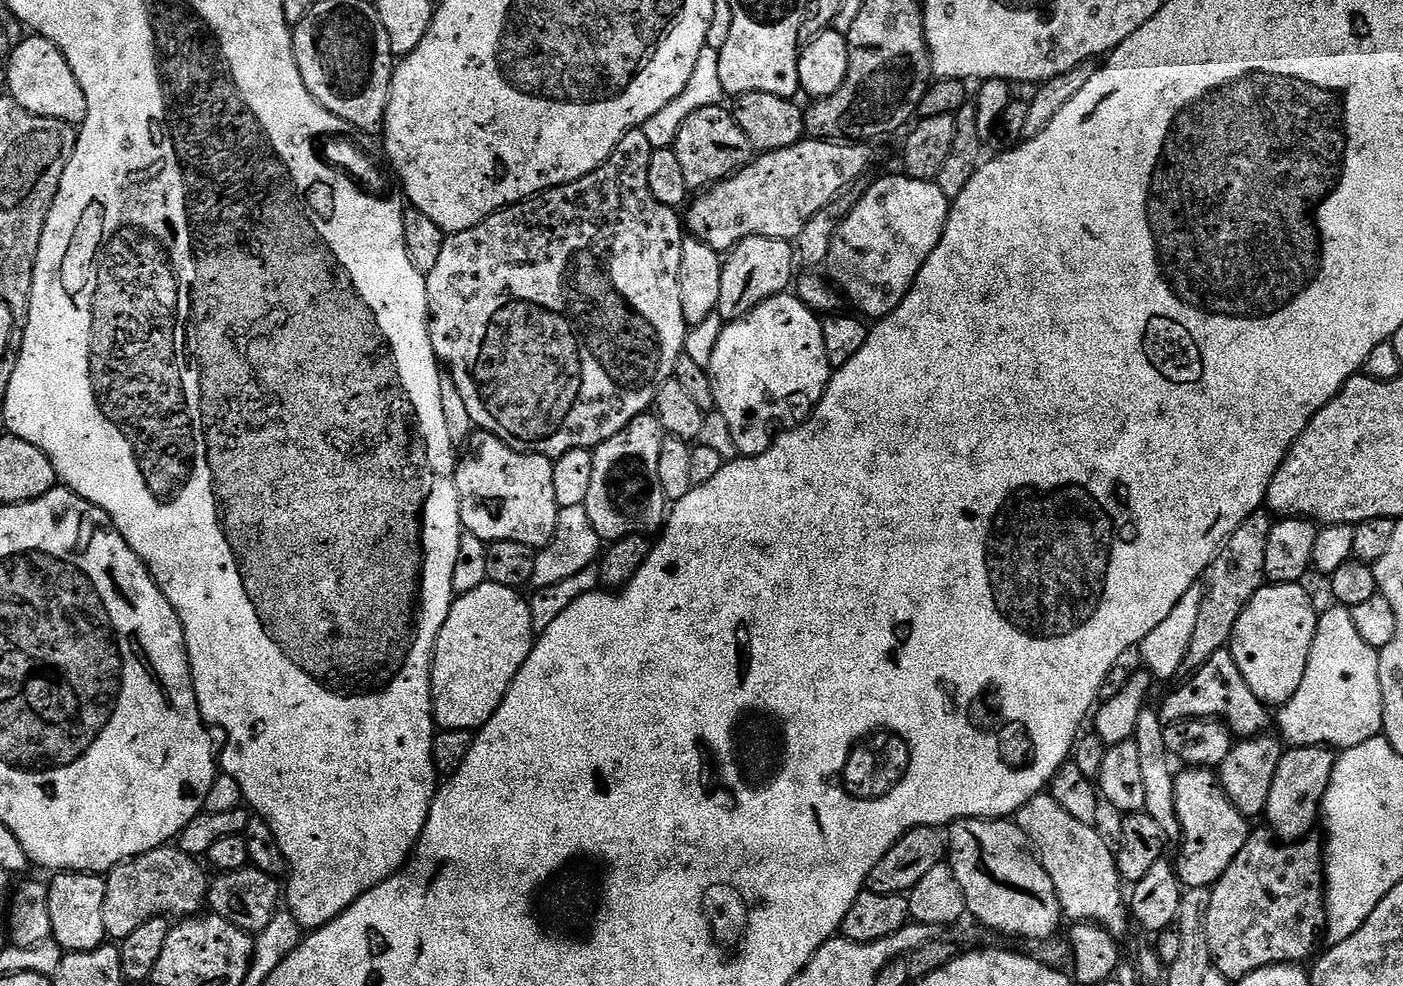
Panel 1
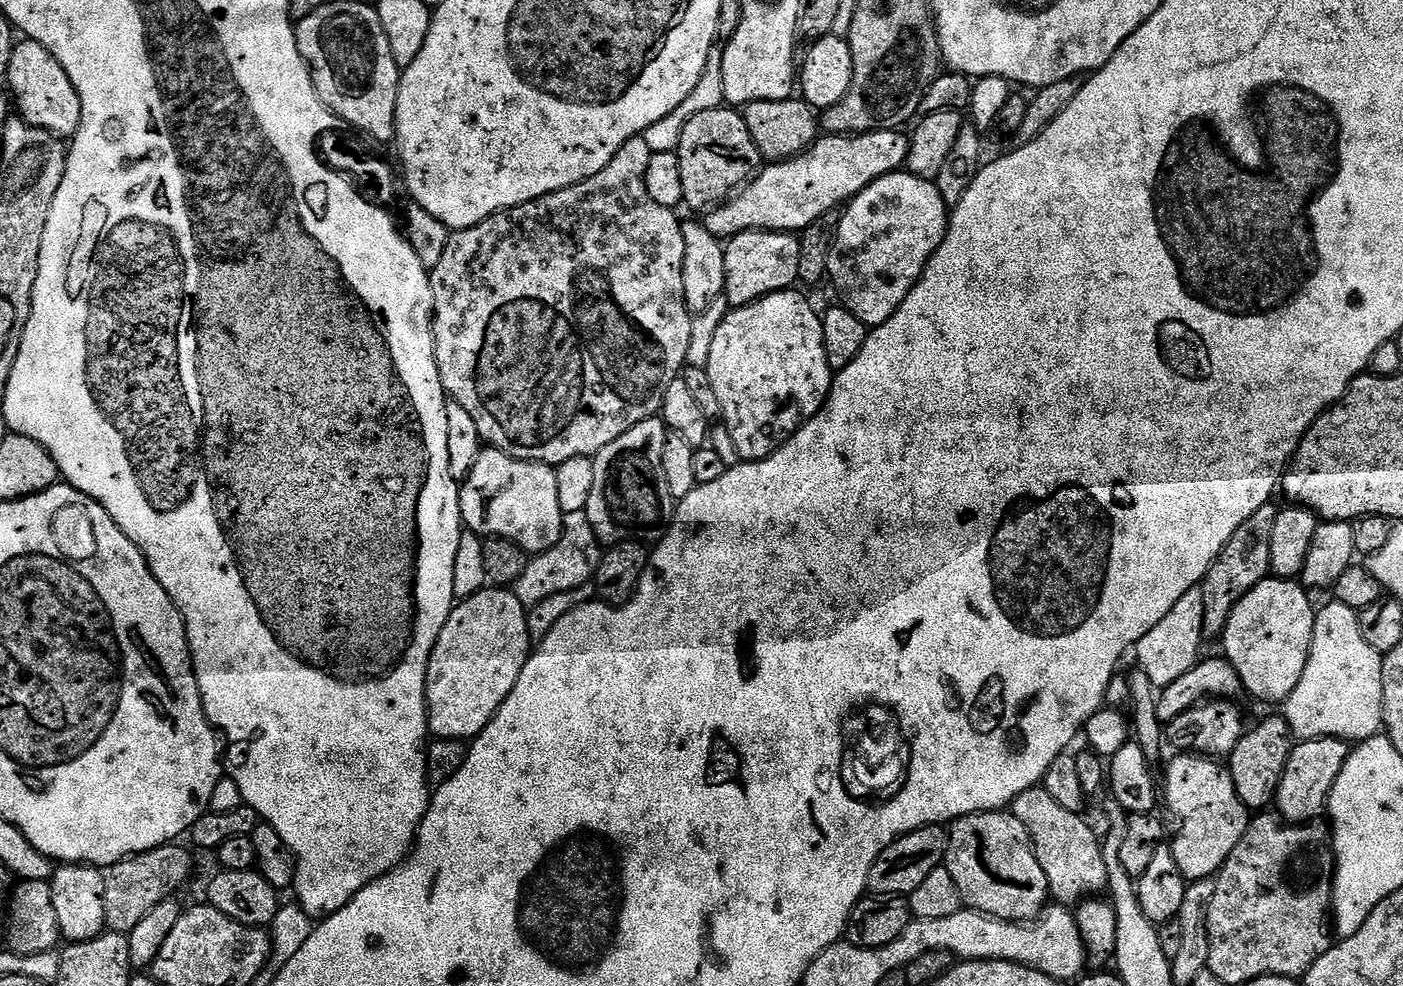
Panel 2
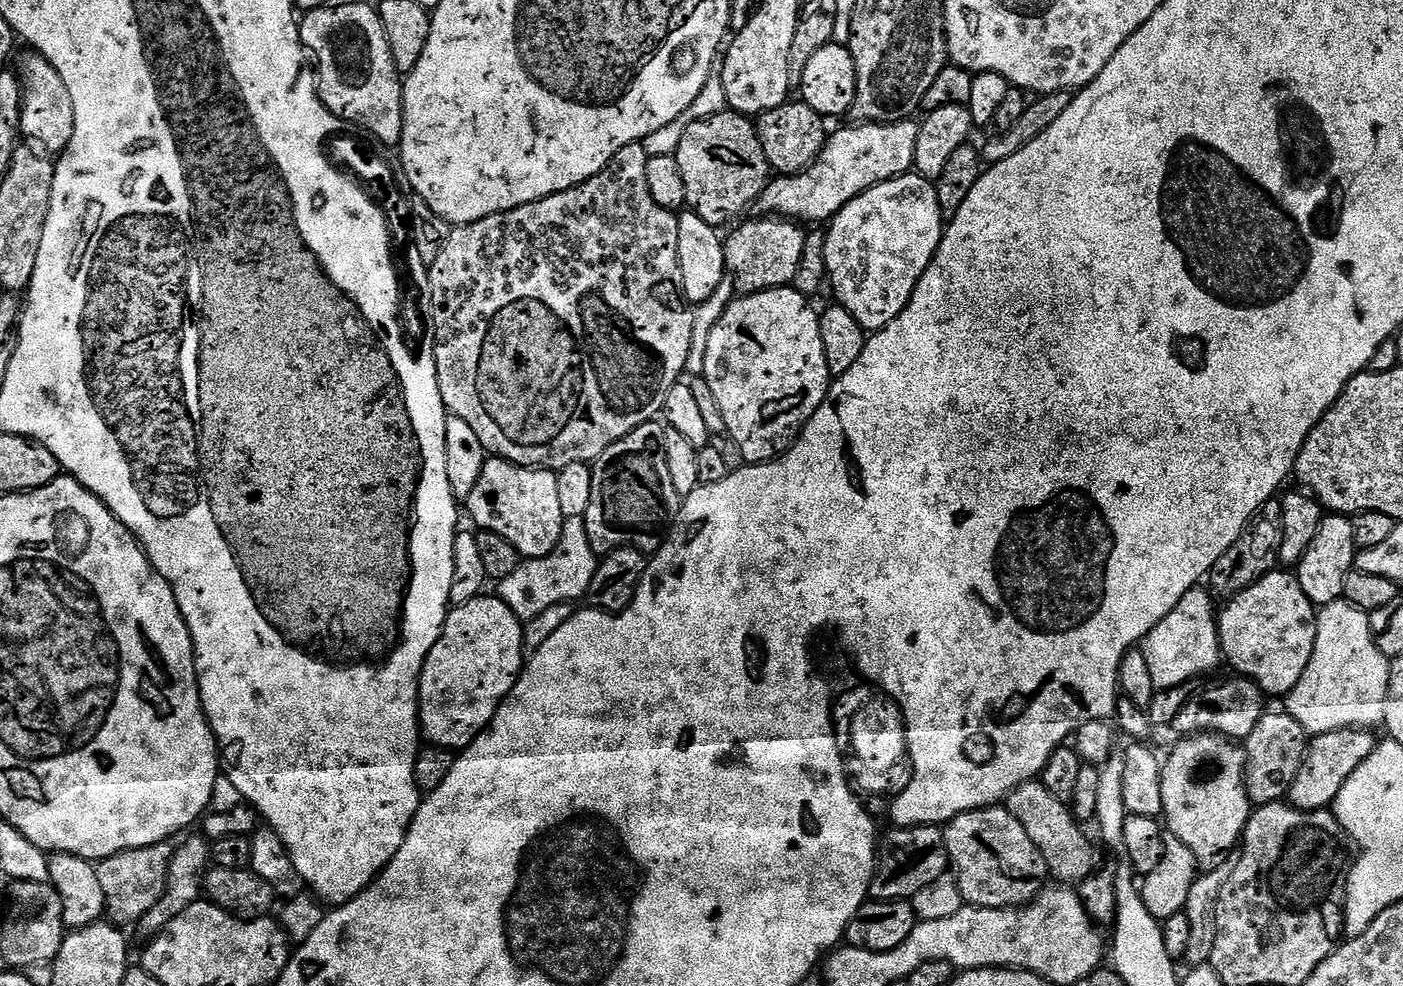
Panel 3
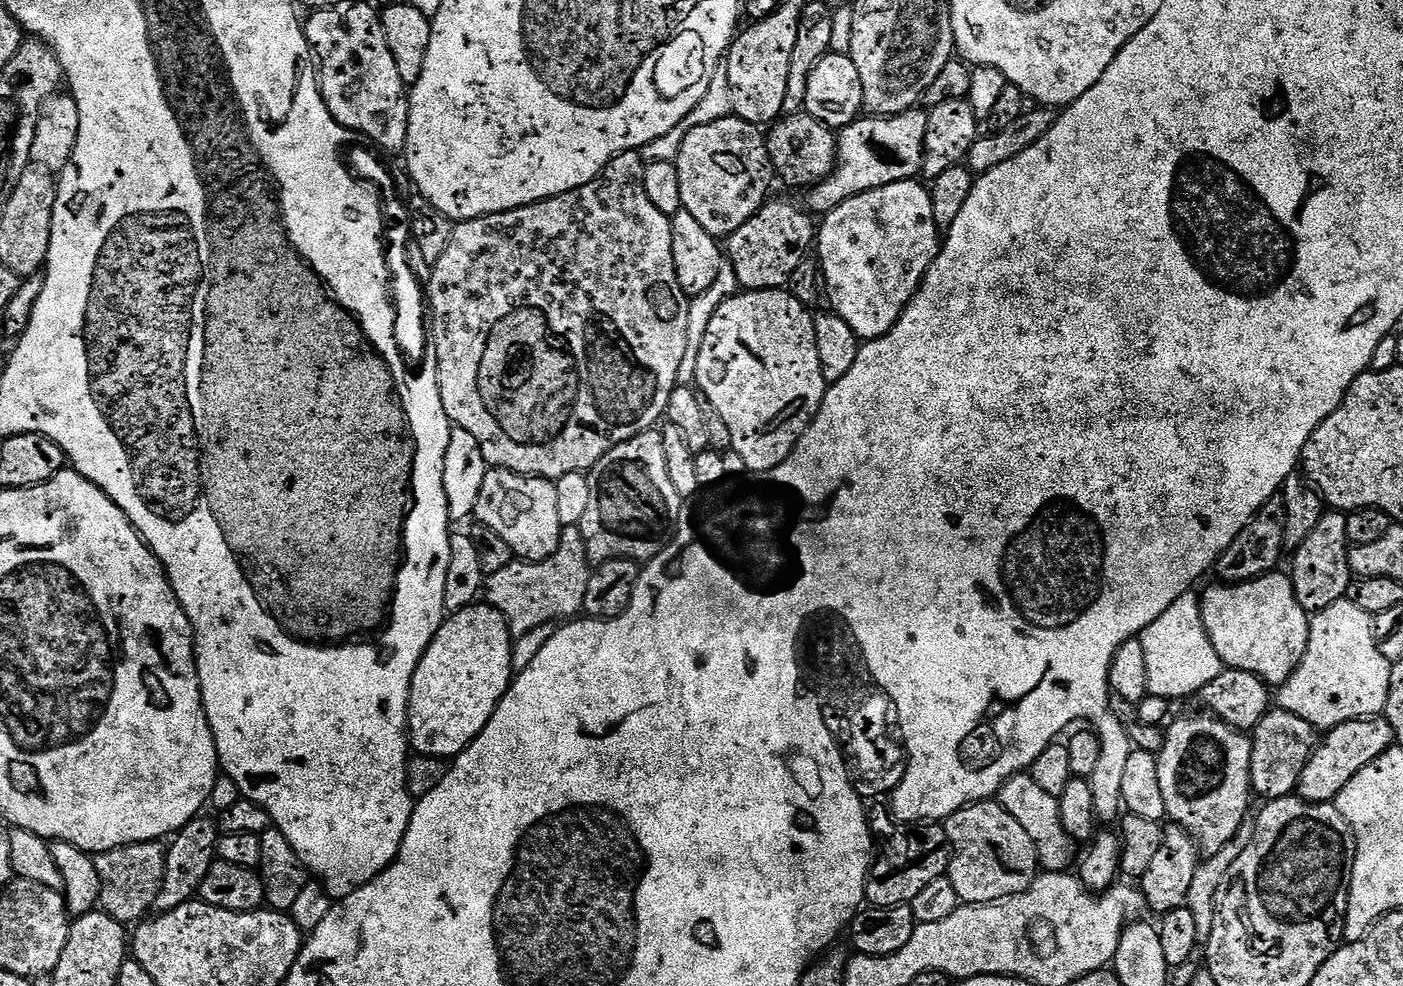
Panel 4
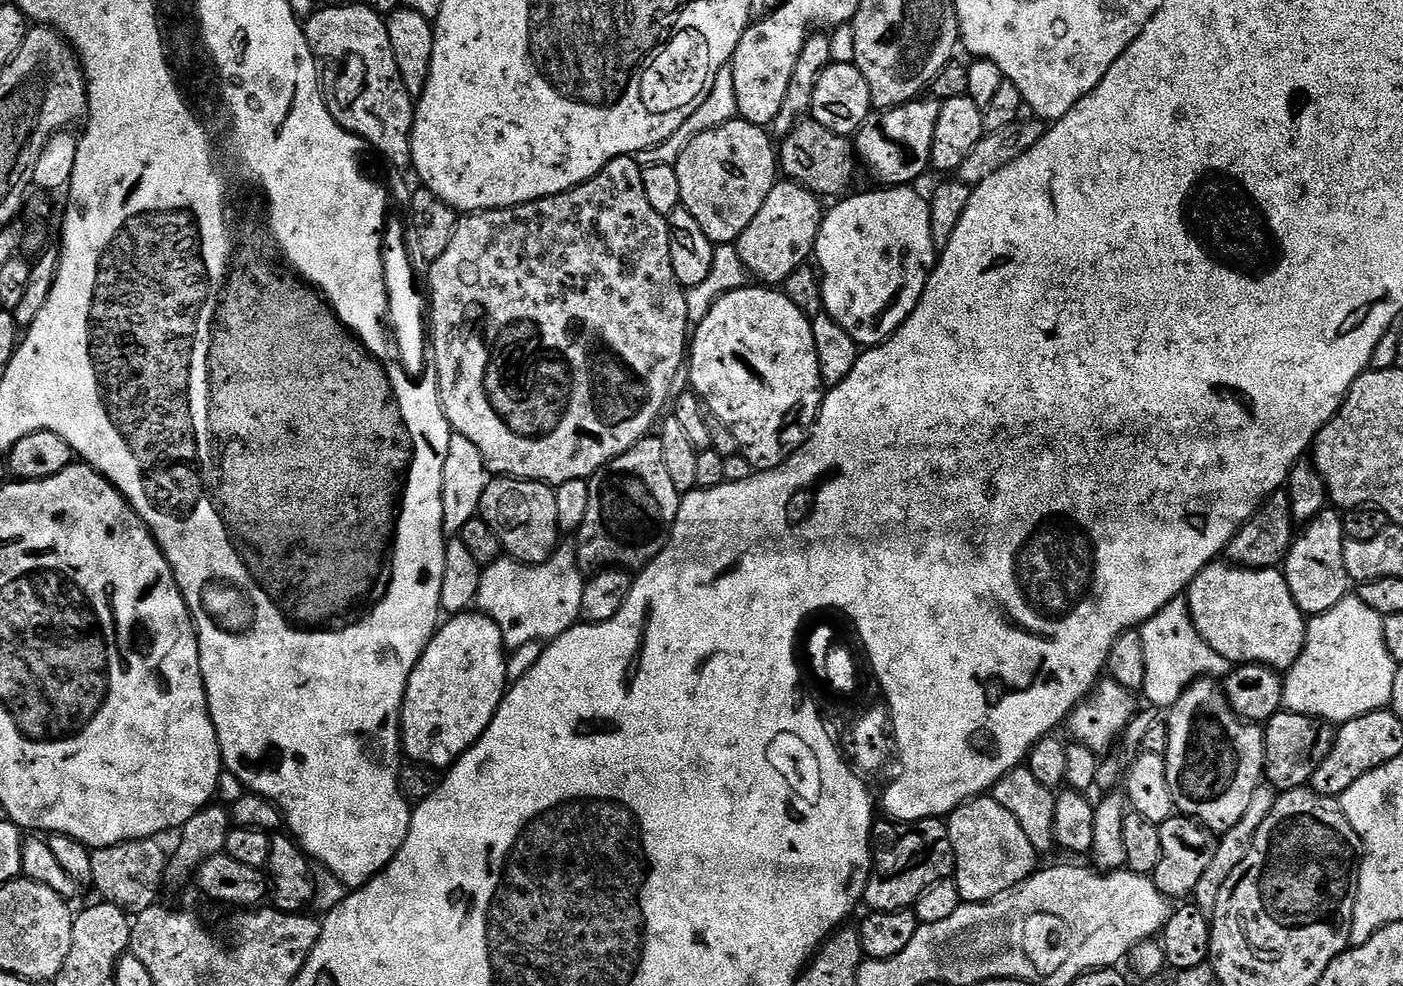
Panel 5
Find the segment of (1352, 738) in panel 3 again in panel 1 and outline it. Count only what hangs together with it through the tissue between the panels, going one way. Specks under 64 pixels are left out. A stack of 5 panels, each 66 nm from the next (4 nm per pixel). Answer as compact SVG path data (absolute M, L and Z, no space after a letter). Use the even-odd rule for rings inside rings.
M1325 746L1289 747L1281 751L1278 770L1270 786L1270 798L1264 807L1266 821L1273 828L1275 839L1280 842L1295 842L1311 837L1312 827L1317 827L1324 807L1324 795L1330 786L1330 774L1334 774L1337 753Z

